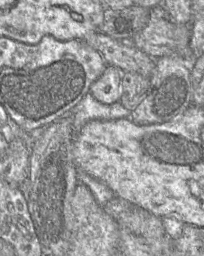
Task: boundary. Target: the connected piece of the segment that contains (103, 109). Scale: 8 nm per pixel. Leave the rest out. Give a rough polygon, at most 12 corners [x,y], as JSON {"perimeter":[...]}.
{"perimeter":[[88,93],[65,115],[76,136],[91,120],[130,118],[120,101],[103,104]]}

